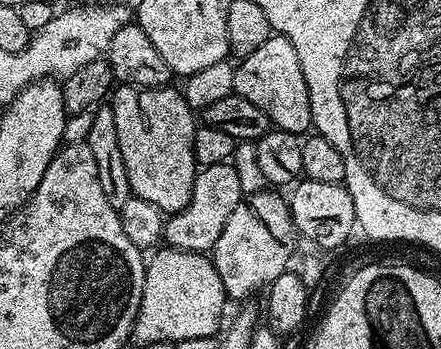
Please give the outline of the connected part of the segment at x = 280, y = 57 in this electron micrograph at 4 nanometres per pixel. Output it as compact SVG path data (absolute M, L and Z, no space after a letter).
M273 36L262 44L262 48L250 52L250 56L239 59L236 66L235 93L242 95L250 104L258 104L266 112L269 123L277 130L285 130L304 136L313 129L310 92L306 88L306 76L302 76L302 64L298 64L298 52L290 40Z

